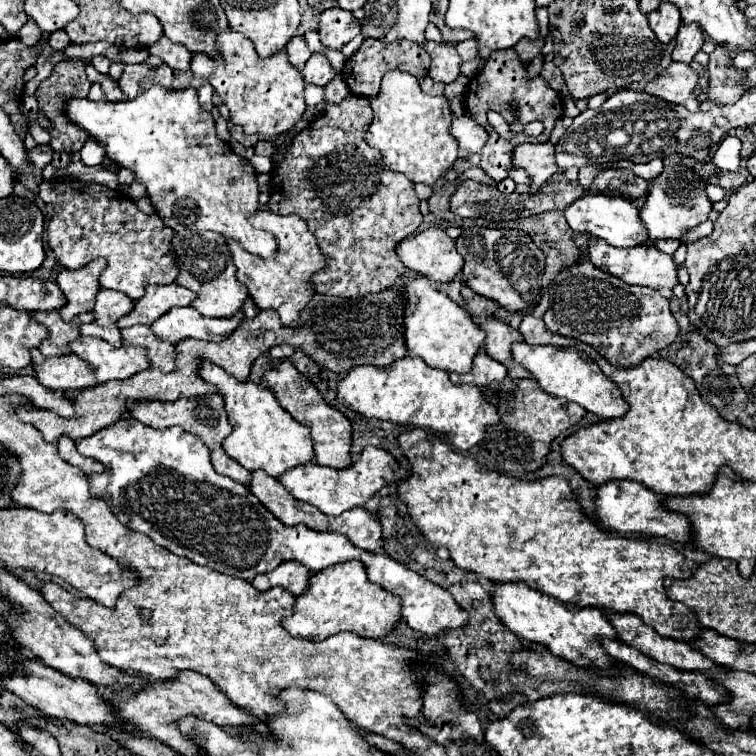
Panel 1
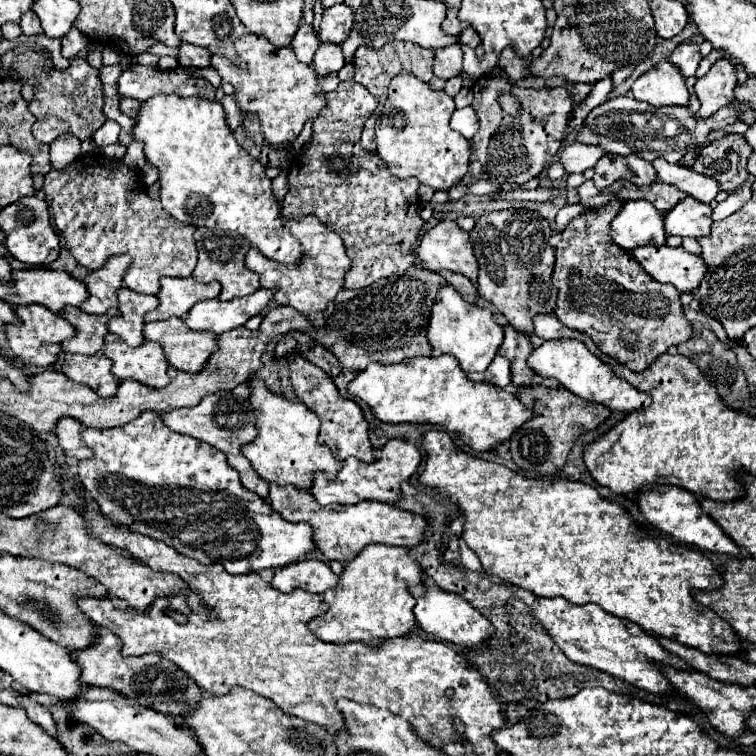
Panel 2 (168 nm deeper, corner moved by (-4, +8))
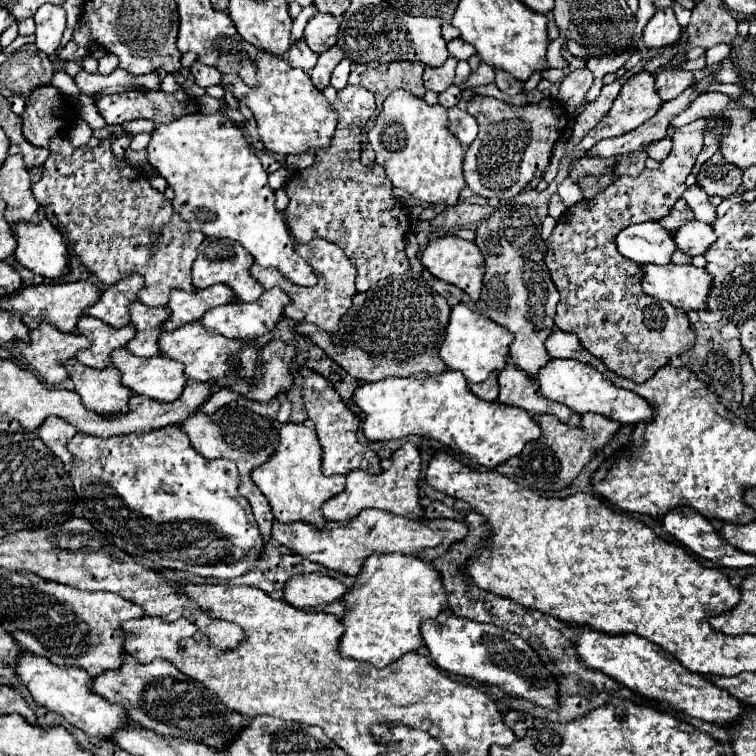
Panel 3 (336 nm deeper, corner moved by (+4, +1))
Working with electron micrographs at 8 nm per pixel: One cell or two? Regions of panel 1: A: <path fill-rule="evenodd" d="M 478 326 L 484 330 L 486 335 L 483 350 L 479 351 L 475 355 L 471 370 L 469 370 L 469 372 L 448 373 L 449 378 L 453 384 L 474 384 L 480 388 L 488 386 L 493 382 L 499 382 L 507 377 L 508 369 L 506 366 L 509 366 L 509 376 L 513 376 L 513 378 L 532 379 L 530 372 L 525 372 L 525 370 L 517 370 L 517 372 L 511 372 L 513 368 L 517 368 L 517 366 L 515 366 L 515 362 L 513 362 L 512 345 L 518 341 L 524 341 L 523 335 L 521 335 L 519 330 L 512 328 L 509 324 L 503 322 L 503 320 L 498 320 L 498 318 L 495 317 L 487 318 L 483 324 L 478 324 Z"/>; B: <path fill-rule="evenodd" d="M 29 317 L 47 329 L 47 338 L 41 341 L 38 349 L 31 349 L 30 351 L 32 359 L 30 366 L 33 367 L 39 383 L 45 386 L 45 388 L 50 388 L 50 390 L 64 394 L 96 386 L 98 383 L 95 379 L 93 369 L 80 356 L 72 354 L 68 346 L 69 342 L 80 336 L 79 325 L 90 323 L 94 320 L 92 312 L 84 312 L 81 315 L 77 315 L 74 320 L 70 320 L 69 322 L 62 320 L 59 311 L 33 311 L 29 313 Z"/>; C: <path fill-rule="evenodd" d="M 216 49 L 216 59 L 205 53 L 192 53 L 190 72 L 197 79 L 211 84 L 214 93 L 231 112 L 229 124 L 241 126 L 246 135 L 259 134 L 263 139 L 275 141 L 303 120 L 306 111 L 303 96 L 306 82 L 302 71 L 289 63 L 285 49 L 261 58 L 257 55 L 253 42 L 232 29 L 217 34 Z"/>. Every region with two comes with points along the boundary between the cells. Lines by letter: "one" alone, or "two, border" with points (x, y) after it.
A: two, border (483, 350), (494, 359), (505, 367)
B: two, border (38, 349), (45, 356), (70, 353)
C: one

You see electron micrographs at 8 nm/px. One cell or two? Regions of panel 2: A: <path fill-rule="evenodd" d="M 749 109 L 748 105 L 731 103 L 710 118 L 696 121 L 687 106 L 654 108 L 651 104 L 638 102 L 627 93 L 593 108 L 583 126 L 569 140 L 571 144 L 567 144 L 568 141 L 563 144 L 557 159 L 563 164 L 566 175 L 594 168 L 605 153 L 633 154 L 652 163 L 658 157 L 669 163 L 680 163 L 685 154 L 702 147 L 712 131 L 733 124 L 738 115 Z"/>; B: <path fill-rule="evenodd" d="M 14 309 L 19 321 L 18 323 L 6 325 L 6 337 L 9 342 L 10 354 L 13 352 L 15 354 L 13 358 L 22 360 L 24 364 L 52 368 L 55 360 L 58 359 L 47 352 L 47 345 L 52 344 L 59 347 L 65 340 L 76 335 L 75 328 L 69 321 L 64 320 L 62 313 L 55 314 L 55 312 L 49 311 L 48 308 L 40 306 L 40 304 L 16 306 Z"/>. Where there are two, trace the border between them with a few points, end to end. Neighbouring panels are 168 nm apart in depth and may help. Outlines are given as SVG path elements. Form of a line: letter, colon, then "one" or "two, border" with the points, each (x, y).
A: two, border (571, 139), (600, 146), (606, 152)
B: one

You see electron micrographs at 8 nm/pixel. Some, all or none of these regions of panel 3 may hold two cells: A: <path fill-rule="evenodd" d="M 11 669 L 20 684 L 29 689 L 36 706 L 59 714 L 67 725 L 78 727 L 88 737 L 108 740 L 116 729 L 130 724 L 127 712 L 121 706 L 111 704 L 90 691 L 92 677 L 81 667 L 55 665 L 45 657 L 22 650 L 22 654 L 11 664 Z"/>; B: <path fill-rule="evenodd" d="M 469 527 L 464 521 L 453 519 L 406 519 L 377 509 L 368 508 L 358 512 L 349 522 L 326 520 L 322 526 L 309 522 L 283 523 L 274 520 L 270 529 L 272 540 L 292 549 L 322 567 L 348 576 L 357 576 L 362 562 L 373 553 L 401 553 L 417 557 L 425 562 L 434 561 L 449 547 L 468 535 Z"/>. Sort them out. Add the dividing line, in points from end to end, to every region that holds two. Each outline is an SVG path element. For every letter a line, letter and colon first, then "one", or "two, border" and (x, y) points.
A: one
B: one

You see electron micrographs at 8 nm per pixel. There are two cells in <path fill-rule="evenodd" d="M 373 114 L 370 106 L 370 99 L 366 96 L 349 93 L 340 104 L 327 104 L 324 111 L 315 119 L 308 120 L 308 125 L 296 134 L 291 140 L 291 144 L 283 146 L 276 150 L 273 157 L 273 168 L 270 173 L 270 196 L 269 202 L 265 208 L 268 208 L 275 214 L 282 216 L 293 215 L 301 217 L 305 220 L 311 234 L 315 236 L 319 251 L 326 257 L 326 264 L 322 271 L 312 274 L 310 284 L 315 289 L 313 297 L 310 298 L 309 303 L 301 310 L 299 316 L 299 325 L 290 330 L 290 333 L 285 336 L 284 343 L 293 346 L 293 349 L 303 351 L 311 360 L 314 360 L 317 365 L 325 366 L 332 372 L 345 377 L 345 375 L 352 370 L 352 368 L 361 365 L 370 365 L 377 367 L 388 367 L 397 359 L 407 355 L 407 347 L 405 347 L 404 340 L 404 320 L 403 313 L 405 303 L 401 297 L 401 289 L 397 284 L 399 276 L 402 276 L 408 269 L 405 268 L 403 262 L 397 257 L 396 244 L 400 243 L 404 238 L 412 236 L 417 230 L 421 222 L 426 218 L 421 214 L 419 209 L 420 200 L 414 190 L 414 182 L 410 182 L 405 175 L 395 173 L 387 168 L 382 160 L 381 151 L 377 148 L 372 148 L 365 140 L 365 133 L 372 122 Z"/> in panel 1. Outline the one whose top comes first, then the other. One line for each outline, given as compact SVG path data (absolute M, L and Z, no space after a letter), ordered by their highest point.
M349 93L340 104L327 104L324 111L315 119L308 120L308 125L296 134L291 140L291 144L283 146L276 150L273 157L273 168L270 173L270 196L269 202L265 208L268 208L275 214L282 216L293 215L301 217L305 220L311 234L315 236L319 251L326 257L326 264L322 271L312 274L310 284L315 289L316 293L338 295L346 298L363 297L372 293L377 293L391 287L397 283L399 276L402 276L408 269L405 268L403 262L397 257L396 244L400 243L404 238L412 236L417 230L421 222L426 218L424 214L421 214L419 209L420 200L414 190L414 182L410 182L405 175L401 173L395 173L387 168L382 160L381 151L377 148L372 148L367 144L365 140L365 133L372 122L373 114L370 106L370 99L366 96L360 96L358 94Z
M397 283L381 292L363 297L346 298L338 295L313 293L309 303L301 310L298 327L290 330L290 333L285 336L284 343L290 344L293 349L298 348L317 365L325 366L342 377L345 377L356 366L388 367L393 361L407 355L404 340L404 309L405 303Z

